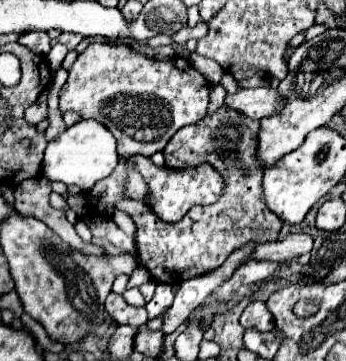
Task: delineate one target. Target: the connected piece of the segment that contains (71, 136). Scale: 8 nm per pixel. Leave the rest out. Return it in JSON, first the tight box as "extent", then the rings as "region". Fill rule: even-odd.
{"extent":[43,120,119,192],"region":[[[81,120],[47,144],[43,158],[43,176],[49,182],[63,182],[67,186],[75,184],[81,188],[81,192],[89,192],[95,182],[107,178],[115,170],[117,162],[119,156],[111,132],[107,132],[107,128],[103,128],[95,120]]]}

